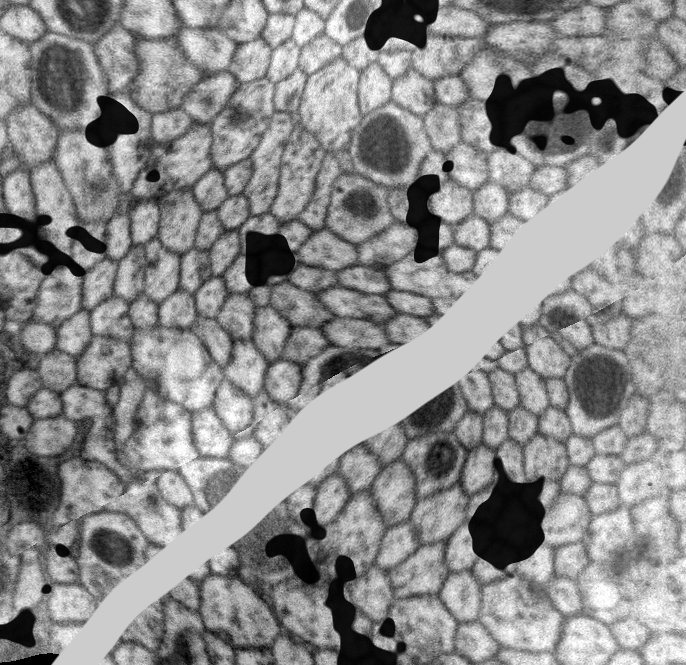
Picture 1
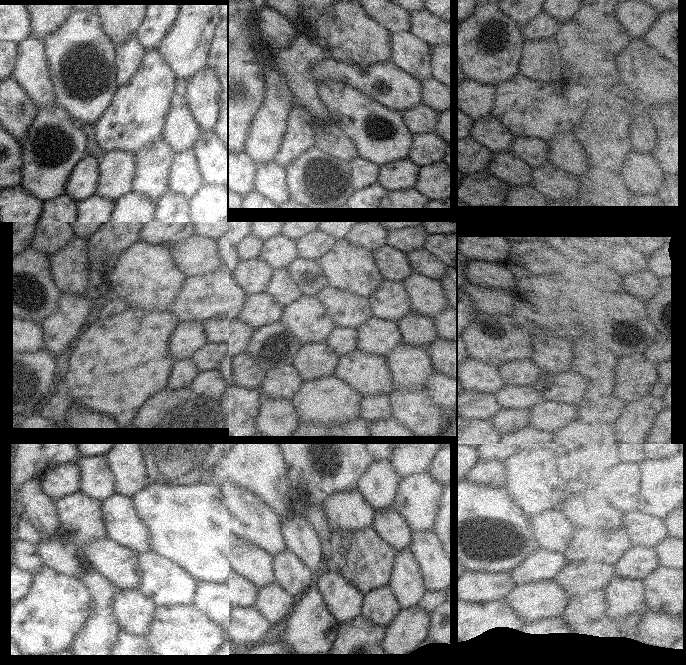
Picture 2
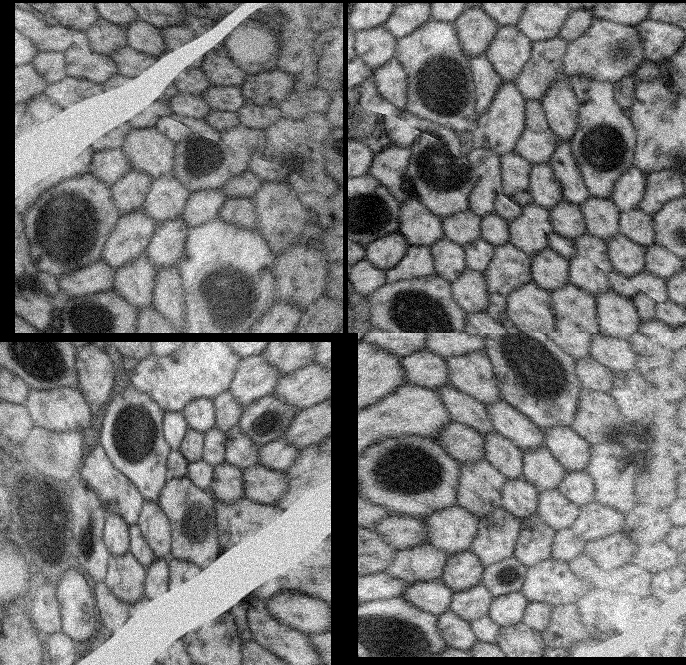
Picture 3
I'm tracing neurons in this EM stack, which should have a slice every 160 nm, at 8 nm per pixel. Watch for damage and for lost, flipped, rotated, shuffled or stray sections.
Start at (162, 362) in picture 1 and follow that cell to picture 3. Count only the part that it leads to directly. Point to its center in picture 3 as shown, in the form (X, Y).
(531, 315)

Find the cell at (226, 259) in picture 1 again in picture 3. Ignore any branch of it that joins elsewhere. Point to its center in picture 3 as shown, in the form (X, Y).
(567, 220)

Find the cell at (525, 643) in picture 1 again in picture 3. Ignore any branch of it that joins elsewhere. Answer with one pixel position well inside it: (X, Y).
(165, 248)

